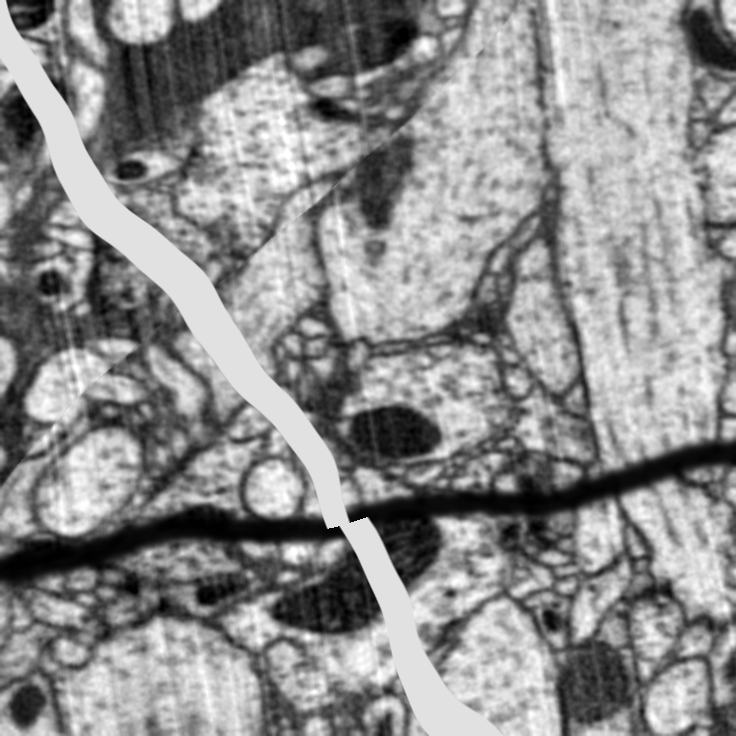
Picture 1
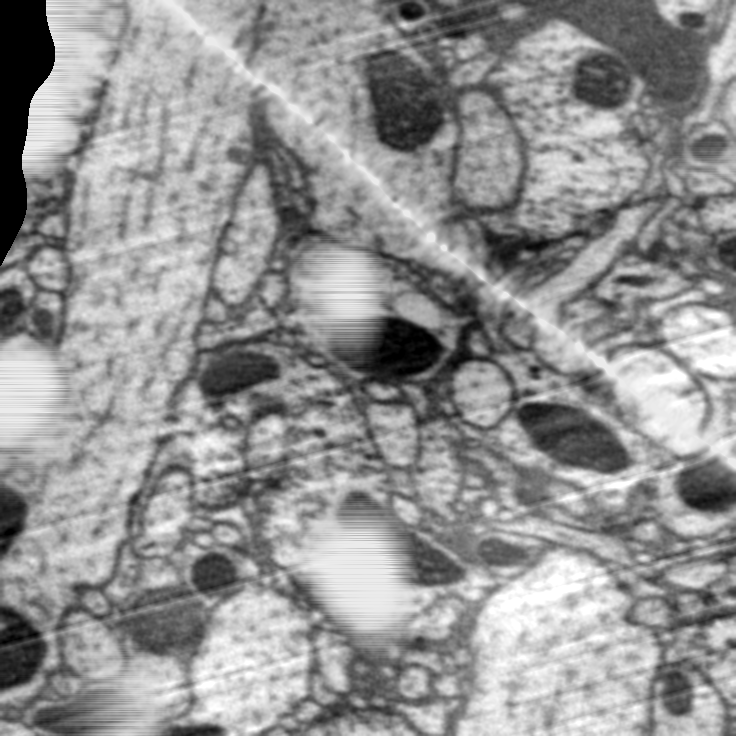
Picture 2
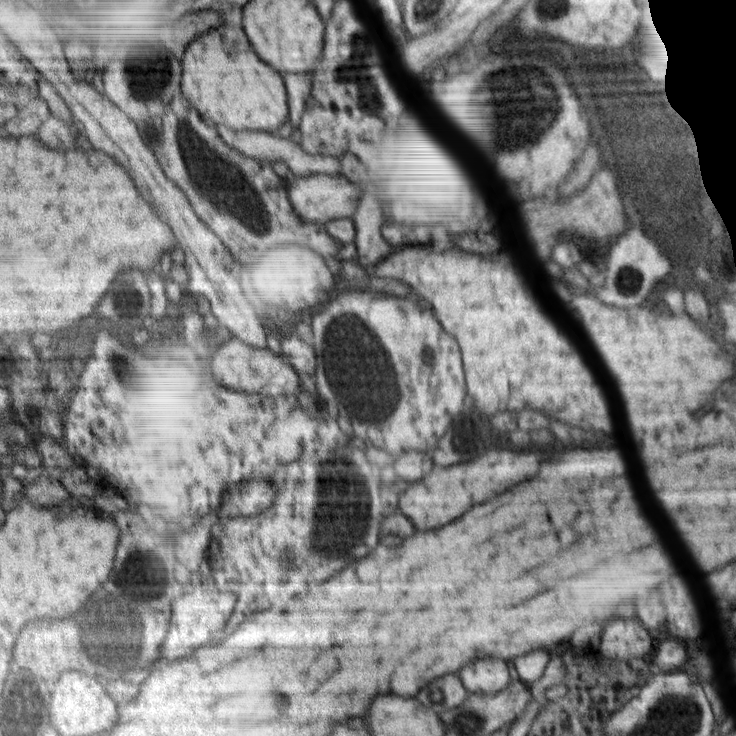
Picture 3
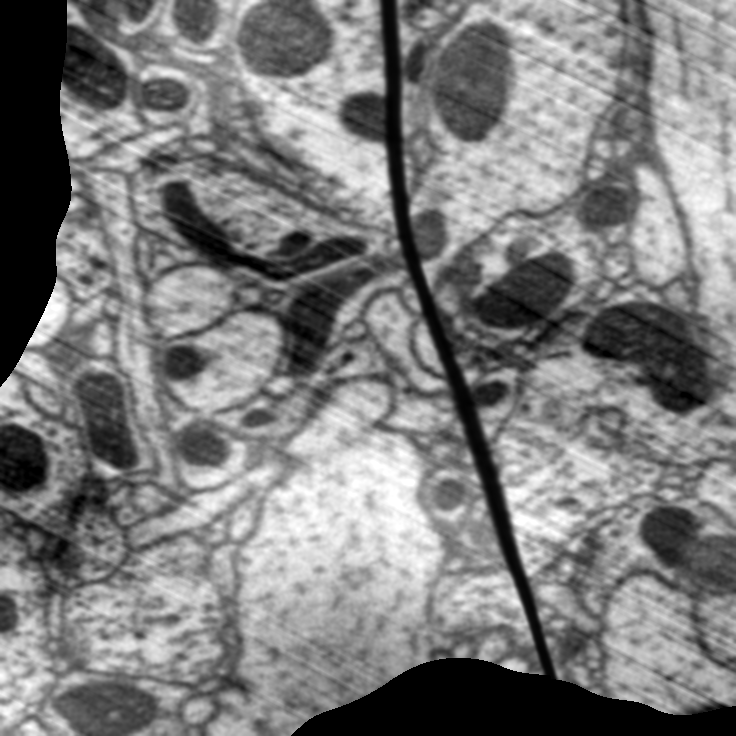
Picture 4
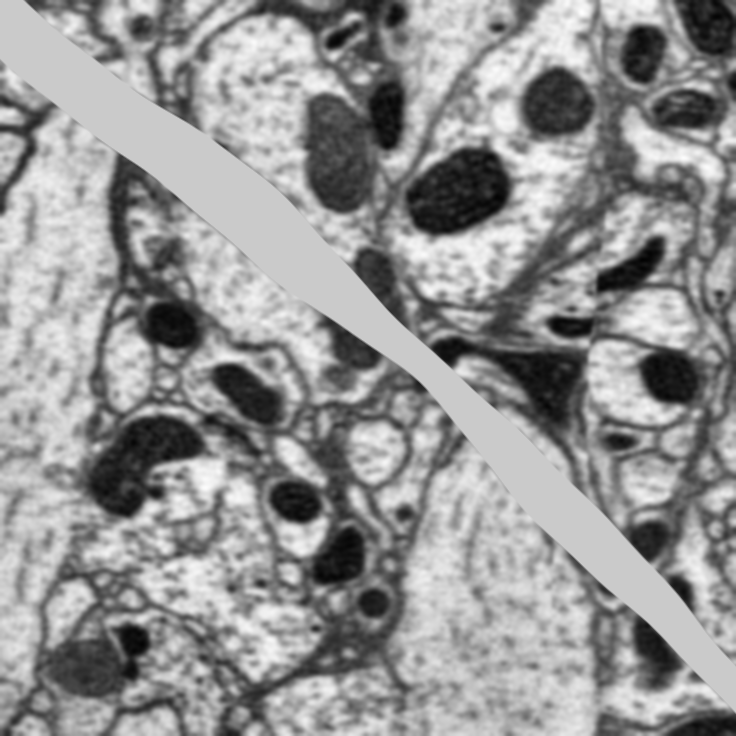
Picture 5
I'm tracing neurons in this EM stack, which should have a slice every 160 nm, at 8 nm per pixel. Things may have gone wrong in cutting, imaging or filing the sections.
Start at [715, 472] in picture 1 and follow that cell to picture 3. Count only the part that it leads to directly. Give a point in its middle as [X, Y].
[408, 731]

